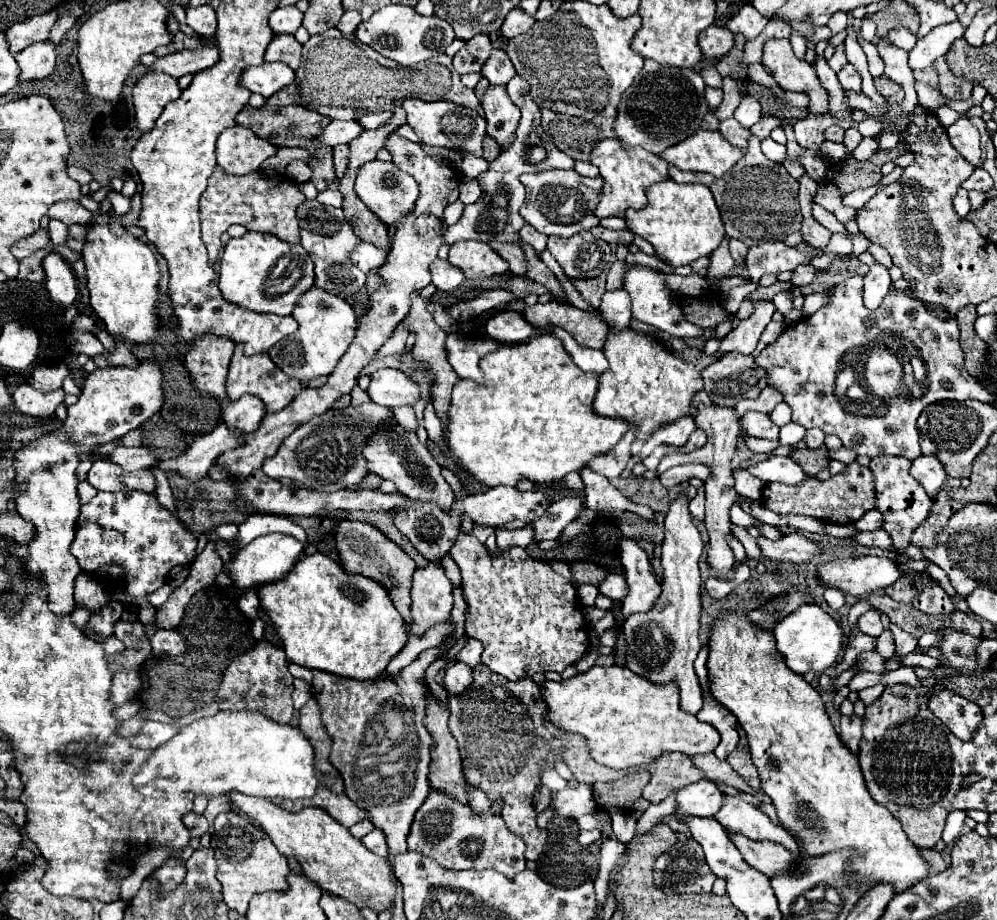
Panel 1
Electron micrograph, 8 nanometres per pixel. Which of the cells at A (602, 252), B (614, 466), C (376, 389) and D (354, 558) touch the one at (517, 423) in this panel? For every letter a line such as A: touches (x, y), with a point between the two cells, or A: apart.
A: apart
B: touches (610, 448)
C: apart
D: apart

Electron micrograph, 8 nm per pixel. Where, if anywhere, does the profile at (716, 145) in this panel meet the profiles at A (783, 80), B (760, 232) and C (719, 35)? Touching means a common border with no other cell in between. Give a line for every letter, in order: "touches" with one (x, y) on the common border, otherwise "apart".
A: apart
B: touches (721, 175)
C: apart

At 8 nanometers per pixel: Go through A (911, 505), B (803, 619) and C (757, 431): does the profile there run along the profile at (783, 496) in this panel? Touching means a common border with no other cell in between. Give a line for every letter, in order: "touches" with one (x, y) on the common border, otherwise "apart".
A: touches (873, 486)
B: apart
C: apart

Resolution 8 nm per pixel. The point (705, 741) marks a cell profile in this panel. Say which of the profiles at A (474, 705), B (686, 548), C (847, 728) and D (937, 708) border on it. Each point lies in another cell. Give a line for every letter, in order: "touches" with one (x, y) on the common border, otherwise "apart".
A: touches (575, 734)
B: touches (662, 684)
C: apart
D: apart

